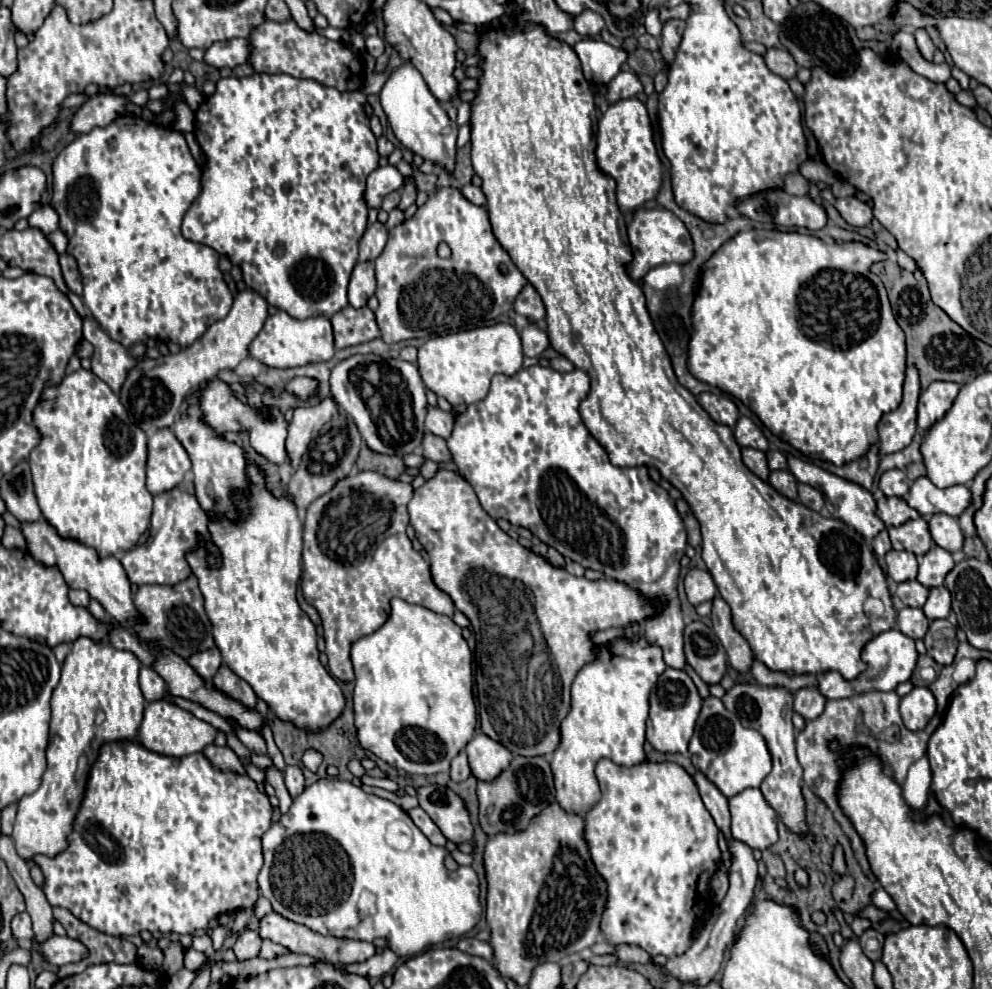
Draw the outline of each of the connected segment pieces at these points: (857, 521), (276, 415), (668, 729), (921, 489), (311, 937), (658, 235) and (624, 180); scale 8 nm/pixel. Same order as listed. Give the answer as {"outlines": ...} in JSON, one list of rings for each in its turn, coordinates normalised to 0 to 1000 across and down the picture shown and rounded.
{"outlines":[[[[793,461],[793,467],[795,467],[797,479],[799,479],[805,487],[816,489],[816,491],[820,491],[822,495],[826,495],[826,497],[830,499],[830,504],[834,504],[836,512],[842,516],[842,522],[848,524],[852,530],[860,532],[874,548],[880,546],[880,544],[892,534],[892,530],[882,522],[882,506],[880,506],[880,502],[878,502],[876,495],[872,495],[870,491],[866,491],[866,489],[862,489],[862,487],[856,487],[856,485],[846,483],[846,481],[842,481],[842,479],[836,479],[834,475],[828,475],[826,471],[818,469],[818,467],[811,467],[811,465],[807,465],[807,463]]],[[[215,382],[209,392],[205,394],[203,402],[203,415],[207,419],[207,425],[219,435],[219,437],[249,437],[251,449],[257,457],[261,457],[265,463],[269,463],[273,469],[285,471],[291,469],[291,459],[287,453],[289,443],[289,425],[287,419],[279,411],[267,411],[263,415],[255,415],[251,408],[239,404],[231,390],[219,382]]],[[[672,675],[666,686],[662,688],[660,698],[656,700],[656,718],[652,726],[652,748],[654,752],[664,760],[686,760],[693,764],[693,752],[699,744],[699,736],[703,730],[703,722],[707,718],[707,706],[699,692],[699,688],[693,684],[693,679]]],[[[934,481],[924,483],[914,499],[914,510],[922,514],[928,522],[941,520],[955,520],[955,522],[969,522],[969,518],[979,512],[979,495],[975,491],[959,491],[959,493],[945,493]]],[[[273,922],[269,926],[265,926],[261,930],[261,938],[259,938],[259,944],[263,948],[269,948],[269,950],[275,950],[283,957],[287,957],[289,961],[297,963],[297,965],[309,965],[309,967],[316,967],[320,971],[330,971],[330,973],[336,973],[336,975],[358,975],[358,973],[368,973],[372,971],[376,965],[378,965],[378,957],[374,952],[360,952],[360,950],[348,950],[348,948],[336,948],[336,946],[324,946],[316,940],[311,940],[309,936],[303,936],[299,932],[293,932],[289,930],[287,926],[279,924],[279,922]]],[[[644,210],[634,224],[634,245],[638,251],[638,265],[634,267],[634,279],[644,285],[656,271],[666,267],[693,267],[701,259],[699,243],[691,226],[670,210]]],[[[642,99],[626,101],[606,117],[602,131],[602,170],[622,184],[622,206],[628,216],[658,202],[666,190],[666,164],[658,146],[652,109]]]]}

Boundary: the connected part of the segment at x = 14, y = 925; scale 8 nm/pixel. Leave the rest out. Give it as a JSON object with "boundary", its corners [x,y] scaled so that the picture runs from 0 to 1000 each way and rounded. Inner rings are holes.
{"boundary":[[[21,922],[13,928],[11,932],[11,940],[13,940],[13,946],[17,950],[31,950],[33,948],[33,940],[31,940],[31,928],[27,922]]]}

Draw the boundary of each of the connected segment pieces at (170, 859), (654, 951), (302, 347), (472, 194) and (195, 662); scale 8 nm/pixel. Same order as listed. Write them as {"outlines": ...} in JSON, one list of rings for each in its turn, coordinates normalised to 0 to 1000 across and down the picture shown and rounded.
{"outlines":[[[[124,748],[124,750],[106,750],[100,756],[100,764],[92,775],[88,795],[86,795],[86,805],[84,811],[76,823],[74,829],[74,839],[68,845],[70,855],[59,861],[57,866],[49,868],[43,863],[35,863],[31,868],[33,876],[39,876],[43,886],[45,886],[45,896],[43,902],[49,910],[51,916],[61,916],[68,918],[76,928],[84,930],[96,940],[102,940],[104,944],[112,946],[134,946],[140,944],[142,940],[150,942],[162,942],[162,944],[193,944],[197,940],[203,940],[209,936],[209,932],[223,922],[231,920],[241,920],[241,918],[251,918],[259,910],[259,884],[265,876],[265,866],[263,866],[263,845],[271,839],[273,835],[273,811],[267,801],[259,797],[259,793],[239,781],[225,781],[215,777],[211,766],[205,760],[197,760],[184,766],[172,766],[164,764],[158,760],[152,760],[144,756],[138,748]]],[[[606,768],[600,777],[600,785],[604,789],[604,797],[606,797],[606,809],[590,823],[590,851],[594,855],[594,863],[596,870],[602,878],[602,882],[606,884],[606,888],[612,894],[612,912],[610,912],[610,920],[606,924],[606,944],[612,946],[612,950],[616,954],[634,954],[634,957],[644,957],[648,959],[652,965],[662,967],[668,965],[672,969],[676,969],[678,965],[689,965],[691,961],[695,961],[695,957],[701,952],[701,940],[707,934],[707,930],[717,922],[717,902],[715,902],[715,892],[719,888],[719,884],[725,880],[727,870],[727,859],[725,859],[725,837],[721,835],[719,825],[715,823],[715,819],[711,817],[705,799],[699,791],[699,787],[684,775],[678,770],[646,770],[642,775],[622,775],[616,768]]],[[[279,313],[275,320],[269,322],[265,334],[253,346],[251,356],[257,364],[261,364],[269,370],[275,370],[275,372],[295,372],[295,370],[307,370],[314,366],[334,364],[338,358],[334,326],[328,320],[299,324],[299,322],[293,322],[285,313]]],[[[471,186],[471,188],[467,188],[467,190],[465,190],[465,194],[467,194],[467,198],[469,198],[471,202],[475,202],[477,206],[483,206],[483,208],[487,208],[487,206],[491,204],[491,200],[489,200],[489,196],[487,196],[487,192],[485,192],[483,188]]],[[[213,655],[213,657],[207,657],[207,659],[199,659],[189,669],[199,677],[199,681],[203,681],[203,686],[213,690],[215,681],[223,673],[223,659],[219,655]]]]}

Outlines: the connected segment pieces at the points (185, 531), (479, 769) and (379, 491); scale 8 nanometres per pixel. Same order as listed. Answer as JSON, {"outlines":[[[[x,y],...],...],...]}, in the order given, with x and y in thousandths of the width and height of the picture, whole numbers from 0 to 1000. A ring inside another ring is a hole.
{"outlines":[[[[172,493],[156,502],[158,518],[154,518],[154,528],[150,540],[138,554],[132,554],[122,564],[122,570],[130,582],[130,586],[138,593],[142,590],[178,590],[193,580],[193,574],[186,566],[186,560],[197,554],[199,540],[209,542],[209,520],[201,512],[199,504],[182,493]]],[[[481,742],[469,756],[471,764],[473,764],[473,775],[479,787],[501,787],[501,783],[513,775],[513,766],[517,766],[517,762],[513,762],[513,758],[509,758],[509,754],[505,754],[503,750],[497,750],[493,744],[489,742]]],[[[364,475],[344,483],[330,499],[322,502],[309,514],[307,540],[305,540],[305,586],[303,597],[307,607],[320,615],[326,627],[328,661],[332,665],[332,677],[340,688],[356,690],[356,673],[352,667],[354,651],[380,637],[392,623],[392,607],[404,605],[408,609],[424,611],[436,619],[457,623],[459,615],[455,605],[445,599],[432,580],[432,570],[416,554],[410,544],[412,520],[410,510],[416,504],[416,491],[398,483],[390,483],[378,475]]]]}

